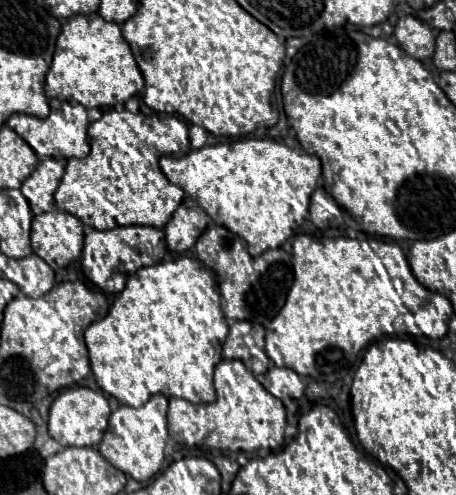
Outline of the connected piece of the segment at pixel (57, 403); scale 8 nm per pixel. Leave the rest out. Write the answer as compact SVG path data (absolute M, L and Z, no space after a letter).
M74 386L58 394L50 406L48 416L48 434L62 446L96 446L102 440L102 434L108 426L110 406L101 390Z

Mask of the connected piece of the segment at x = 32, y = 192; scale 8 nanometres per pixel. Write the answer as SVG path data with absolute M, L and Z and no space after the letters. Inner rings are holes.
M44 158L36 170L22 182L20 192L26 196L34 214L54 210L54 192L64 176L64 166L54 158Z

